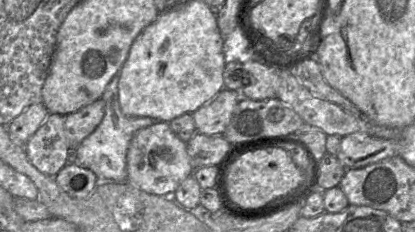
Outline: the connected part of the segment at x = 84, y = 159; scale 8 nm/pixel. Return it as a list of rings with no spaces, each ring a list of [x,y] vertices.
[[[119,73],[116,74],[107,84],[107,86],[105,87],[105,90],[101,96],[101,98],[104,101],[104,115],[103,118],[100,122],[100,124],[96,127],[96,129],[90,134],[88,135],[86,138],[84,138],[81,143],[79,144],[79,146],[77,147],[76,151],[73,152],[74,154],[74,162],[77,165],[83,166],[87,169],[90,169],[92,172],[95,173],[95,175],[97,176],[97,178],[99,179],[99,181],[109,181],[109,182],[124,182],[127,180],[127,151],[128,151],[128,147],[129,147],[129,143],[133,137],[133,135],[139,131],[140,129],[146,128],[148,126],[153,125],[155,122],[162,122],[162,121],[156,121],[150,117],[129,117],[126,116],[122,113],[121,109],[120,109],[120,105],[119,105],[119,98],[118,98],[118,83],[119,83]]]

